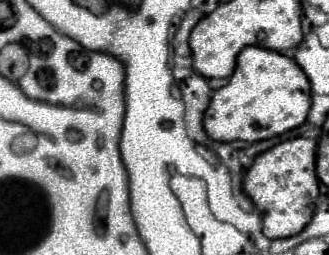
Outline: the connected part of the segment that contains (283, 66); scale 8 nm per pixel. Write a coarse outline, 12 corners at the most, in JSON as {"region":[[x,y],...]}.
{"region":[[245,47],[203,119],[211,139],[273,139],[307,121],[295,59]]}

